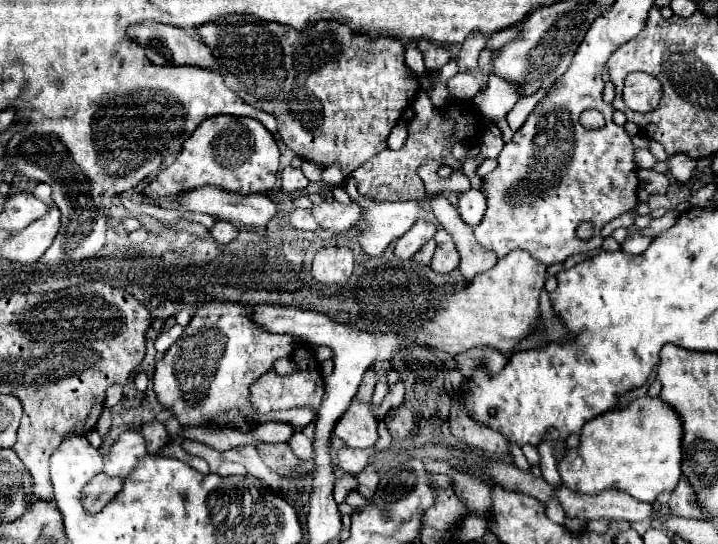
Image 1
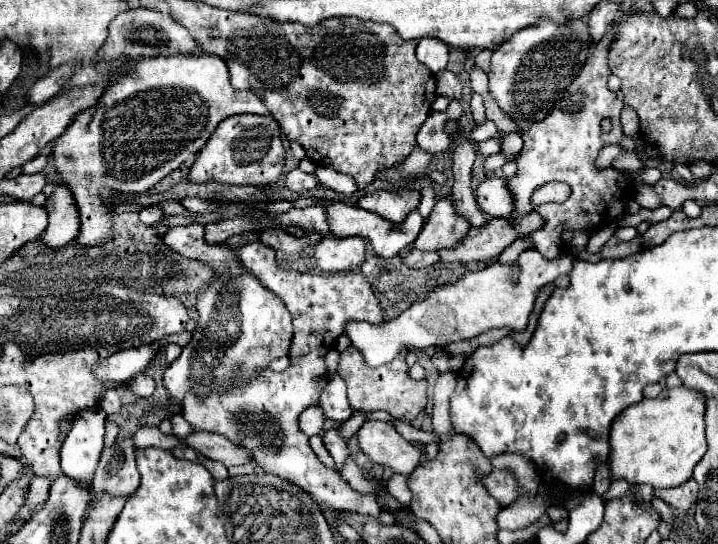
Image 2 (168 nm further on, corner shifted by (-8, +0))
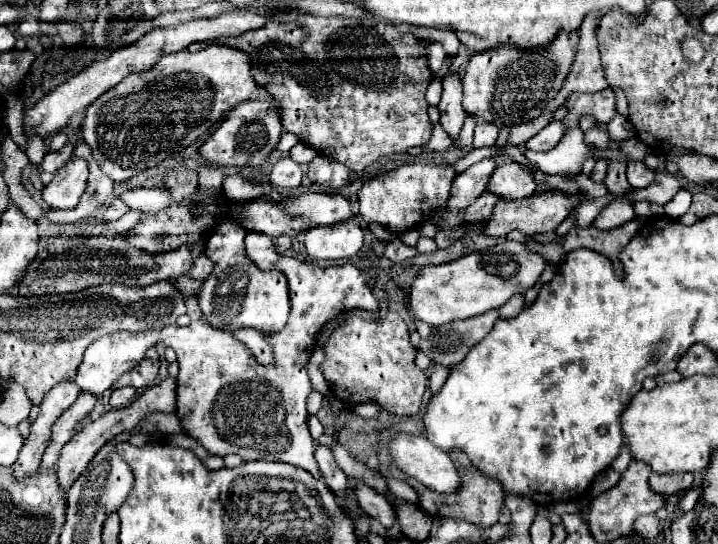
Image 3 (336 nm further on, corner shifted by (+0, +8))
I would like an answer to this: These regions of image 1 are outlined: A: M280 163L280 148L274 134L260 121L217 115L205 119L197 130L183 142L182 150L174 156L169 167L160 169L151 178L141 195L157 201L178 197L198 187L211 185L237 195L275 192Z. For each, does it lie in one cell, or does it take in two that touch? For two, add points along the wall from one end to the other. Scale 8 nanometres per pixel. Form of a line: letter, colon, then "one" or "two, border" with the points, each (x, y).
A: one

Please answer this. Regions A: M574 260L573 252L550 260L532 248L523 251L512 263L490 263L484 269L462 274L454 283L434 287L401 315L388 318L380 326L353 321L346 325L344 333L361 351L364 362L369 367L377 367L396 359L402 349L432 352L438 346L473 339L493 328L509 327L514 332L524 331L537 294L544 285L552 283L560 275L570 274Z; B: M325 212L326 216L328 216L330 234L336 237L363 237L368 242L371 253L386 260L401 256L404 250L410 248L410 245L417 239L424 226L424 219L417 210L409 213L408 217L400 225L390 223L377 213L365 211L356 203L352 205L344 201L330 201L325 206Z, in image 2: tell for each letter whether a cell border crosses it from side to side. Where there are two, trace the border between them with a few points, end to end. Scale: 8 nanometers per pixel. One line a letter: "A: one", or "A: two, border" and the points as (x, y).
A: one
B: one

